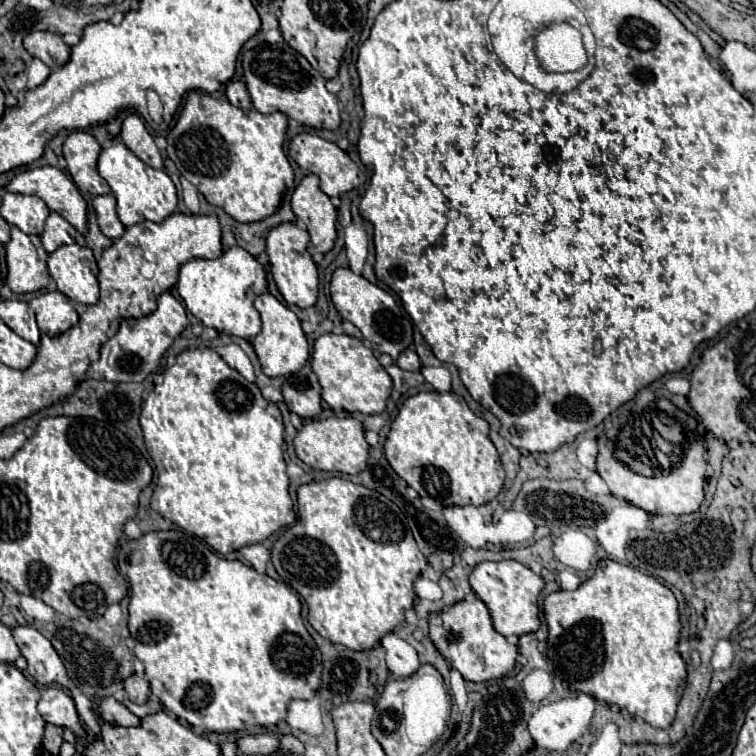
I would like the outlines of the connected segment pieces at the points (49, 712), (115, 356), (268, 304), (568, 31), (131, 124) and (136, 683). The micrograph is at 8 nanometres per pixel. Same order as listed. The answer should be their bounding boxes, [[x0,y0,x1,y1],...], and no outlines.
[[38,688,86,738],[86,292,187,382],[252,292,310,376],[536,24,586,70],[120,114,164,168],[124,674,150,704]]

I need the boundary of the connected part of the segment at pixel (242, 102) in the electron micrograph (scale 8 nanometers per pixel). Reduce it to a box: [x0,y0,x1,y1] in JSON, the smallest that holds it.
[226,80,252,110]

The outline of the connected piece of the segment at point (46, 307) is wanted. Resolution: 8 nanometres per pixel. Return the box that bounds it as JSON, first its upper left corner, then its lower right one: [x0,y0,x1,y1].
[30,292,78,336]

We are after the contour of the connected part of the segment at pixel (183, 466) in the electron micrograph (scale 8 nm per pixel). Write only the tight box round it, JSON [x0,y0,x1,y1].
[140,348,296,554]

